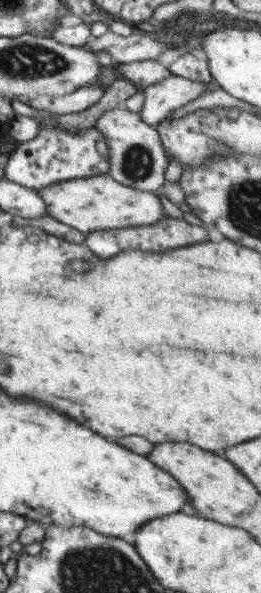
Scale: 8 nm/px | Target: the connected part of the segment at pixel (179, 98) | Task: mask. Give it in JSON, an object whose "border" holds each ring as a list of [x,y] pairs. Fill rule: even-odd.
{"border":[[[169,75],[167,78],[146,86],[142,91],[144,96],[143,107],[139,116],[153,128],[161,120],[167,118],[172,110],[181,108],[183,104],[195,100],[205,90],[209,82],[185,81],[177,75]]]}

